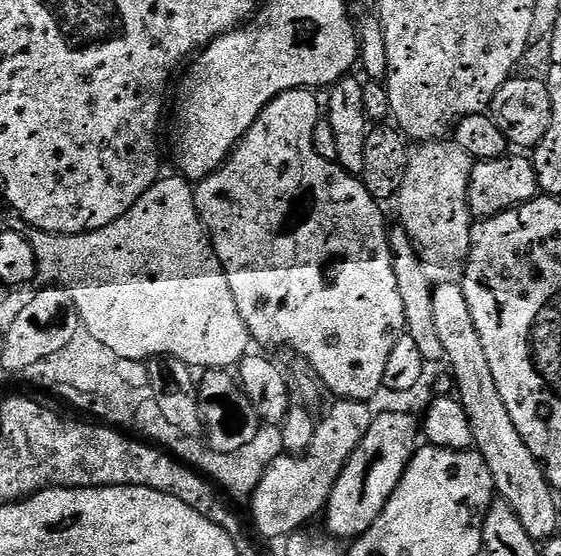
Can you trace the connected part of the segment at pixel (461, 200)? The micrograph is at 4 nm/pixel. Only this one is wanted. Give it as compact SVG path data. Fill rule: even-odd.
M445 139L423 141L410 148L407 177L397 196L401 215L399 221L408 231L428 269L432 270L436 282L455 283L464 276L473 224L469 209L469 187L474 162L465 149Z

